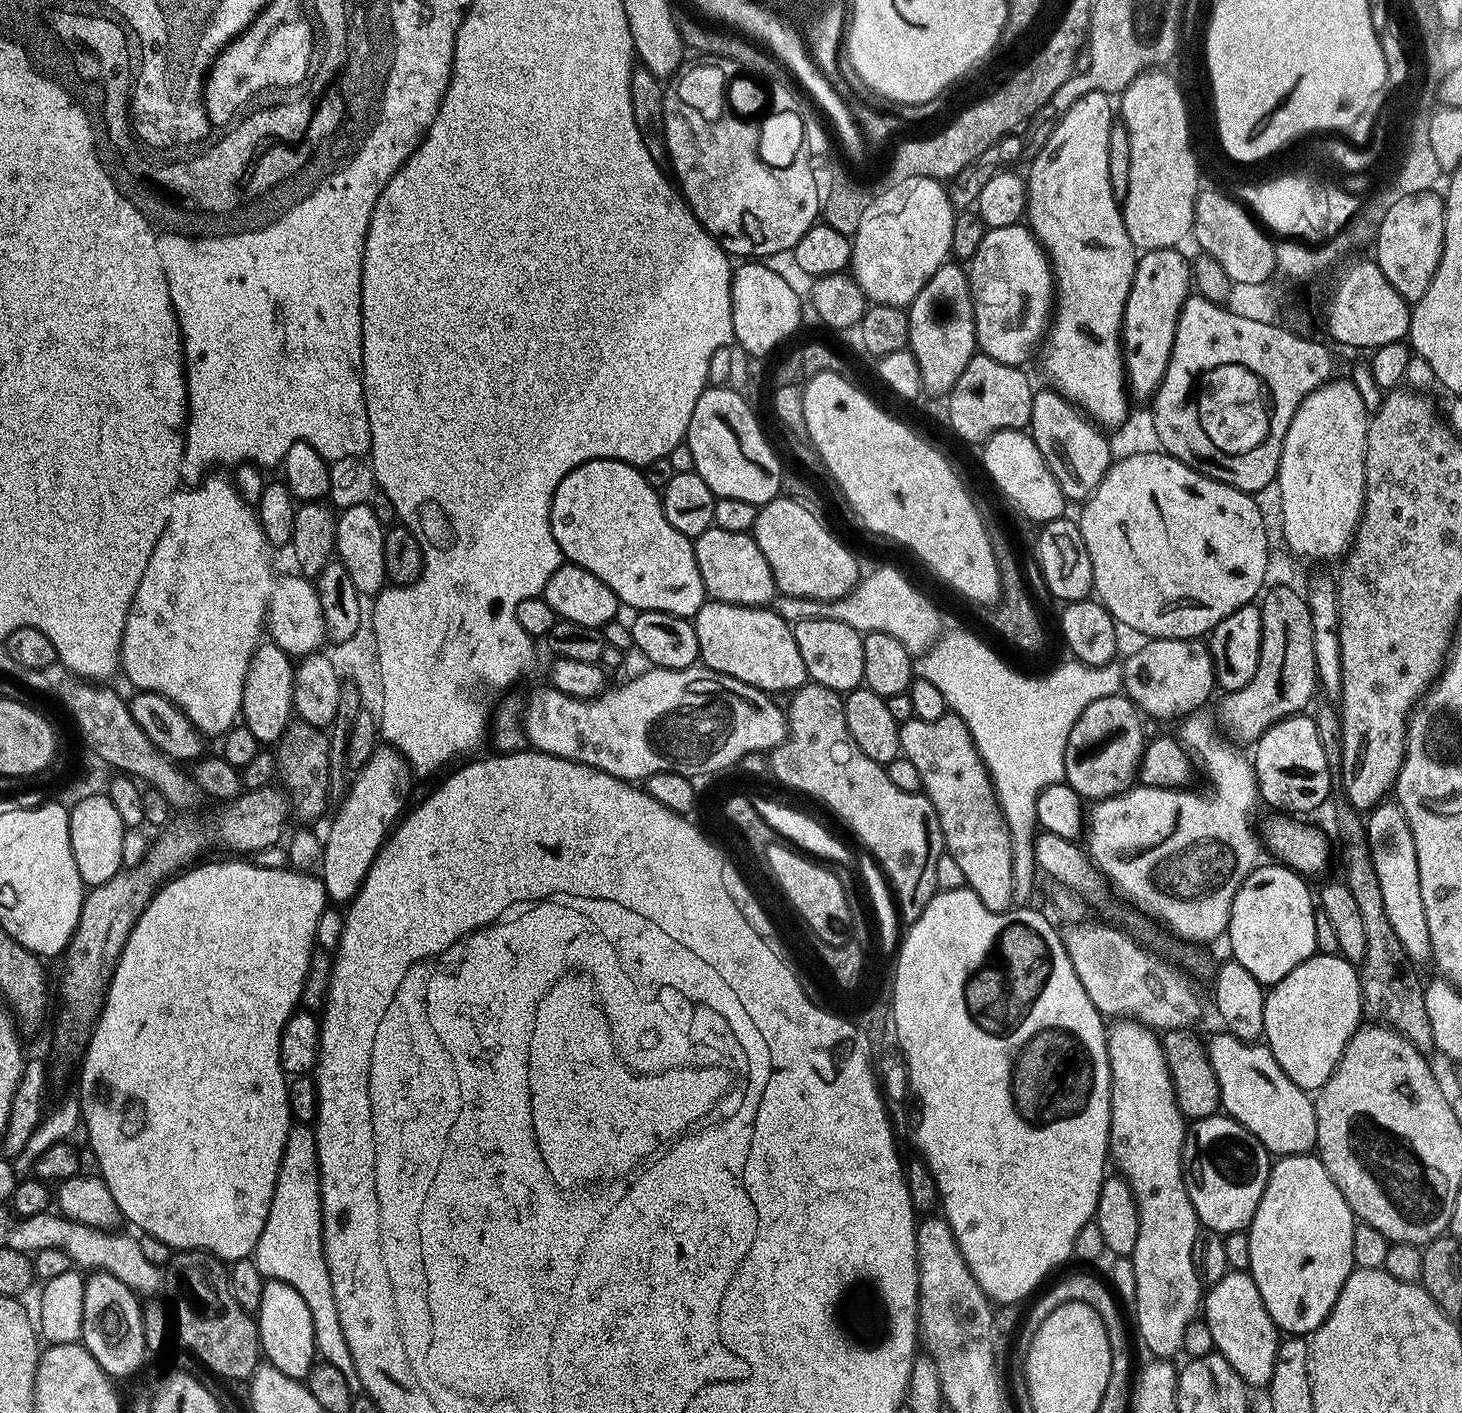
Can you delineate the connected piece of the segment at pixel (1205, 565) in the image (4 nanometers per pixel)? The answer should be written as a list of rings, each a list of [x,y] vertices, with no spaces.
[[[1163,451],[1131,455],[1113,461],[1107,474],[1103,476],[1102,482],[1081,508],[1083,510],[1080,516],[1078,515],[1077,524],[1082,530],[1083,542],[1086,543],[1087,553],[1090,555],[1093,591],[1104,608],[1115,617],[1117,623],[1126,624],[1134,631],[1144,634],[1143,637],[1190,640],[1207,637],[1212,629],[1228,615],[1233,614],[1239,607],[1253,603],[1265,587],[1269,547],[1266,526],[1263,525],[1262,513],[1255,504],[1255,495],[1204,476],[1190,465],[1184,464],[1178,458],[1167,455]]]

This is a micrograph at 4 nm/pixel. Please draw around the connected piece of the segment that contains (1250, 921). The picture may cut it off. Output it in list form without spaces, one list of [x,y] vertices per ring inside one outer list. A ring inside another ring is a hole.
[[[1279,862],[1271,863],[1261,863],[1242,882],[1232,899],[1226,933],[1226,941],[1232,947],[1231,959],[1244,966],[1263,986],[1286,978],[1294,966],[1318,952],[1314,934],[1318,908],[1313,890],[1308,889],[1309,881]]]

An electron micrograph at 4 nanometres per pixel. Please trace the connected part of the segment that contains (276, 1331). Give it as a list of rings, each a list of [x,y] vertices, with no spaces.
[[[265,1280],[262,1302],[254,1313],[256,1328],[260,1331],[260,1351],[263,1359],[274,1365],[282,1374],[303,1381],[312,1365],[317,1363],[318,1353],[314,1338],[314,1322],[302,1294],[286,1282]]]

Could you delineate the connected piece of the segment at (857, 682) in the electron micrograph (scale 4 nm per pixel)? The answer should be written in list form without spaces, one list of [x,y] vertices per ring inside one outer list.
[[[822,618],[803,620],[792,624],[792,633],[794,642],[798,642],[798,654],[802,654],[802,662],[806,666],[811,683],[821,684],[841,694],[850,693],[863,685],[862,646],[864,642],[861,633],[846,626],[846,622],[834,622]]]

